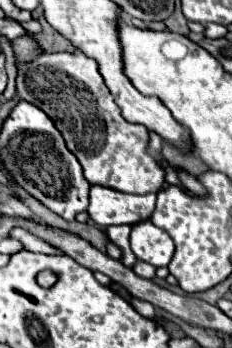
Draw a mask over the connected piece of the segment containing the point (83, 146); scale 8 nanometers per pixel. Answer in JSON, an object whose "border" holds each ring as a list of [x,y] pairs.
{"border":[[[81,51],[73,53],[43,53],[33,61],[25,61],[17,65],[17,95],[21,101],[33,103],[39,107],[59,129],[59,133],[65,139],[67,149],[79,159],[83,167],[83,175],[91,185],[109,187],[121,193],[135,193],[135,195],[147,195],[157,193],[161,185],[165,183],[163,169],[155,163],[155,159],[147,153],[149,135],[143,131],[143,127],[127,123],[117,107],[117,103],[111,99],[111,93],[107,91],[107,85],[103,83],[103,77],[97,69],[97,63],[83,55]]]}

